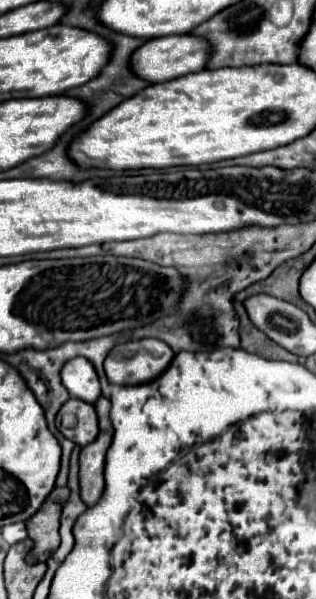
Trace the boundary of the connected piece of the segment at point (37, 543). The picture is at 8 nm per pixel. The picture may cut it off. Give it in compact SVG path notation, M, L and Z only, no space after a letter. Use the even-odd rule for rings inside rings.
M56 487L50 493L50 497L44 501L40 511L34 517L30 517L30 521L26 521L28 537L34 541L34 547L28 553L30 561L38 563L42 557L48 557L54 553L54 549L58 549L60 515L62 515L62 507L68 501L68 497L70 497L68 487Z

